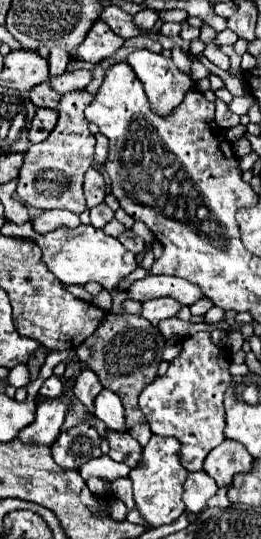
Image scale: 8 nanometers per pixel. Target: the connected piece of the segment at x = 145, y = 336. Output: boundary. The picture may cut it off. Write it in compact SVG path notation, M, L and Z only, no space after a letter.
M106 316L96 328L96 332L76 348L78 358L98 374L102 386L116 390L116 394L122 398L128 428L148 422L142 410L138 408L138 396L144 390L144 386L152 384L158 378L158 366L162 362L164 346L166 346L164 334L146 318Z

